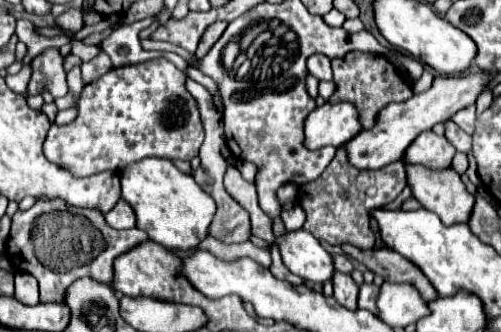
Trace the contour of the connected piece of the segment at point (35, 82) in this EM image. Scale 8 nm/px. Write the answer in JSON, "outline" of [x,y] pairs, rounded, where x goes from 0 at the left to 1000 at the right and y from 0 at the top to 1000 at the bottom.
{"outline":[[[118,145],[86,151],[62,187],[58,283],[82,283],[90,265],[110,295],[130,289],[138,277],[134,241],[130,241],[130,211],[126,211],[126,169],[118,163]]]}

